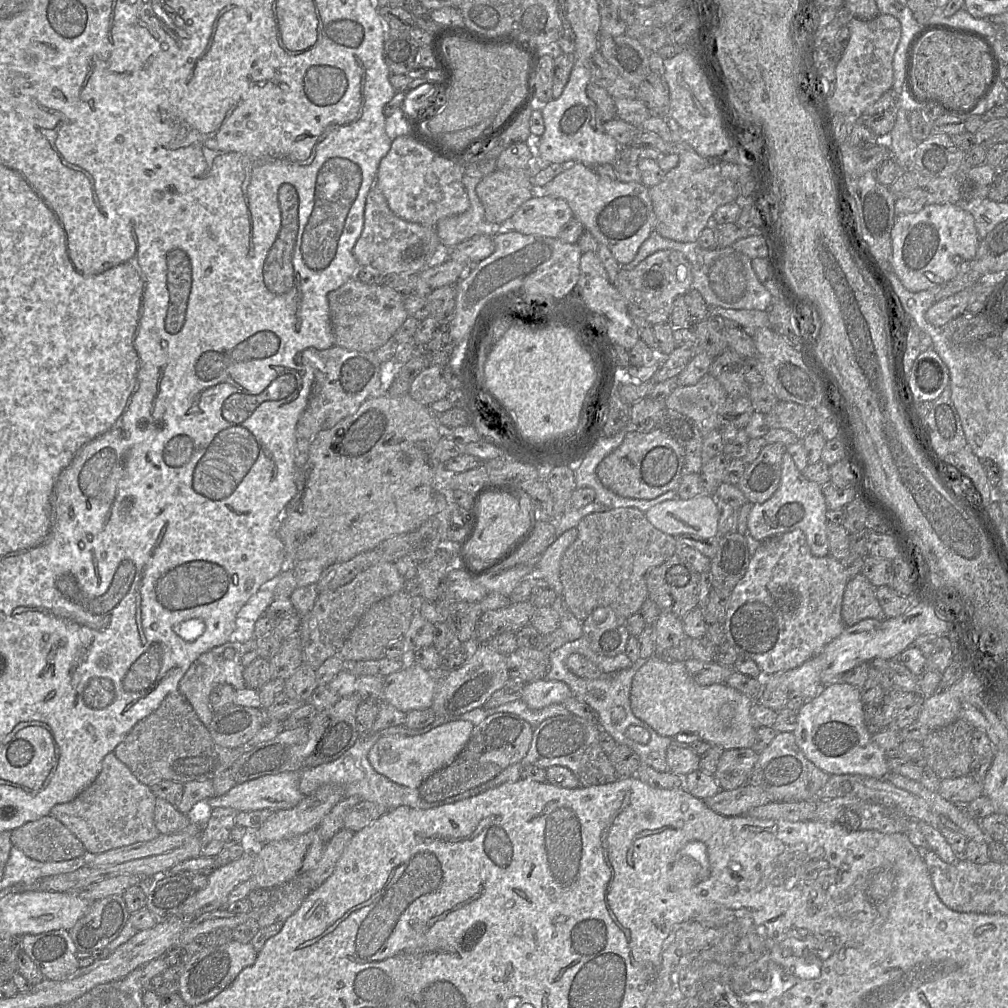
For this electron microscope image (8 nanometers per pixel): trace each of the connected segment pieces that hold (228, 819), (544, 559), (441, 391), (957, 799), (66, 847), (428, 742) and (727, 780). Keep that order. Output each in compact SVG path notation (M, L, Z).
M233 808L213 809L210 819L201 832L201 857L215 857L223 849L229 834L236 826L238 811Z
M570 528L547 547L534 568L537 576L546 580L557 596L563 596L563 585L560 579L561 559L567 548L576 540L577 528Z
M426 367L410 384L408 394L416 402L430 406L446 398L450 388L443 376L443 368Z
M965 775L941 779L938 793L945 800L963 807L983 795L984 787L983 783L977 782L970 775Z
M51 815L30 821L11 831L12 846L40 862L61 862L86 857L82 842Z
M451 721L418 736L390 735L380 738L370 749L368 759L374 770L389 780L409 788L419 788L433 773L449 766L466 746L474 725Z
M751 748L725 750L713 776L721 789L736 789L749 782L758 758Z

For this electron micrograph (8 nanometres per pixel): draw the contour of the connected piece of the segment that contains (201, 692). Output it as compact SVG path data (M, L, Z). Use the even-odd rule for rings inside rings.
M228 641L203 653L190 665L180 680L178 690L187 699L206 727L210 725L215 713L210 705L210 694L213 689L222 684L230 684L235 690L246 687L243 677L245 667L241 663L241 646L242 643L238 641Z

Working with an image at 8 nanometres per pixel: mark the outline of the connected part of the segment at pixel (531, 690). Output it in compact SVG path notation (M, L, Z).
M541 679L526 683L521 699L532 710L539 710L551 704L563 703L572 696L569 686L558 680Z

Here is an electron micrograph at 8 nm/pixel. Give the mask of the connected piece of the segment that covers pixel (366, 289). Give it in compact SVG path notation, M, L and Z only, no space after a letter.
M357 278L349 279L328 293L334 344L360 352L374 352L384 345L408 317L404 296L387 286L366 284Z

